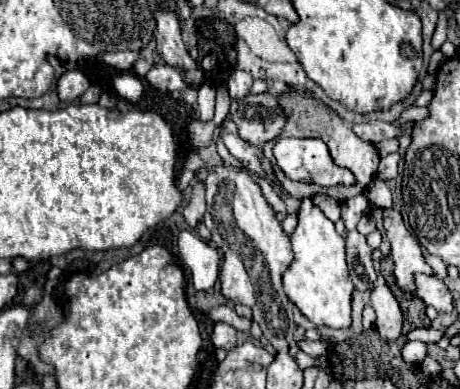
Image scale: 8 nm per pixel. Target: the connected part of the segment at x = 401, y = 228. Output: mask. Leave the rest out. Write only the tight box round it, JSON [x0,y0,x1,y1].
[383,208,433,292]

